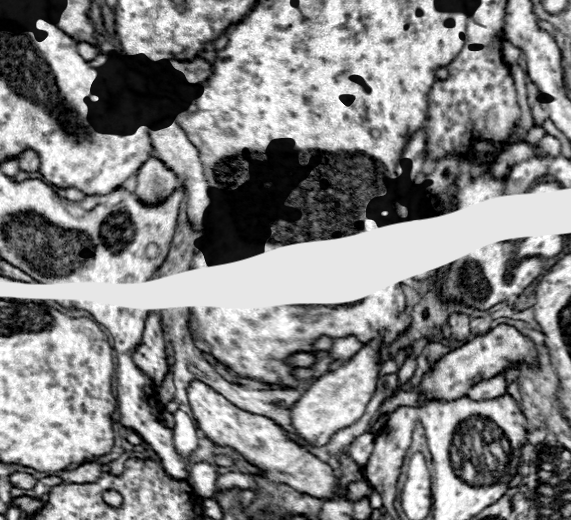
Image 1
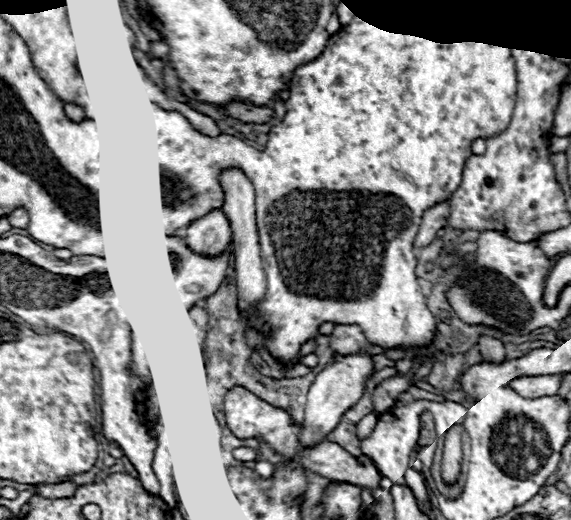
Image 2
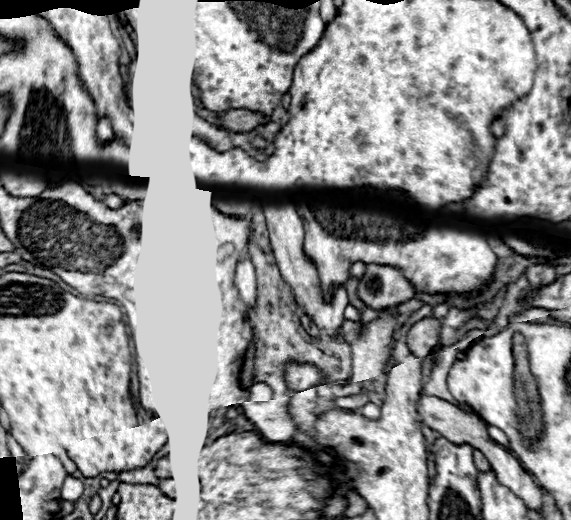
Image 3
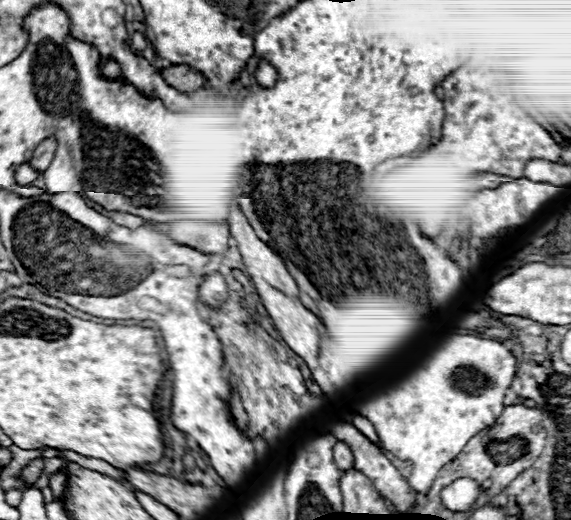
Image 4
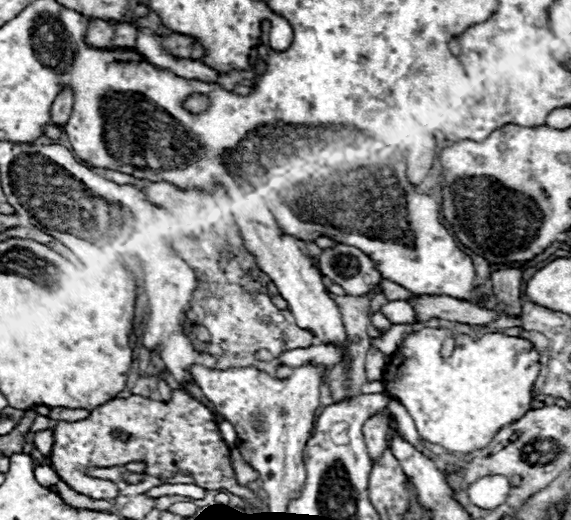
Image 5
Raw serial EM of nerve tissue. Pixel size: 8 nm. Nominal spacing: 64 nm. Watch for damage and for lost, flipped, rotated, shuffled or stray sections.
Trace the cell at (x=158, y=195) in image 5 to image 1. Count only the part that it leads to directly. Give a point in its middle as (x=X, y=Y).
(x=155, y=180)

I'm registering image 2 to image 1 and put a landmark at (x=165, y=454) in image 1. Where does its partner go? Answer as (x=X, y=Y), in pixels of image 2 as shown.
(x=146, y=468)

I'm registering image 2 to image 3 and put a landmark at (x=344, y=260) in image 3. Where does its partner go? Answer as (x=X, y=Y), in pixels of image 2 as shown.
(x=306, y=319)

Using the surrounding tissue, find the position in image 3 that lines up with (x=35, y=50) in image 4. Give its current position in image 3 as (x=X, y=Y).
(x=28, y=116)

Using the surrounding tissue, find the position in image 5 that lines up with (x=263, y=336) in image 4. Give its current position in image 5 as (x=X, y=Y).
(x=234, y=267)

